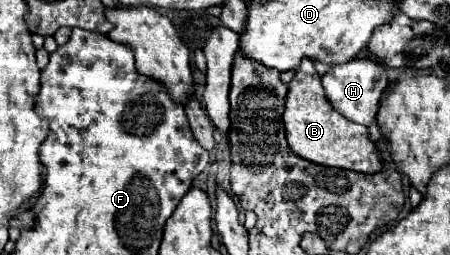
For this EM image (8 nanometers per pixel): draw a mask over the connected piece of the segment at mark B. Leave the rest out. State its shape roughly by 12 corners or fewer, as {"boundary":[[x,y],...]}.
{"boundary":[[312,59],[288,83],[288,145],[318,165],[378,173],[376,143],[324,95]]}

